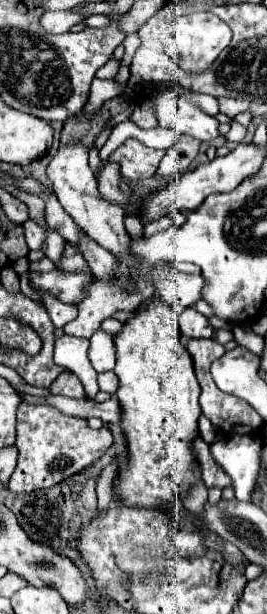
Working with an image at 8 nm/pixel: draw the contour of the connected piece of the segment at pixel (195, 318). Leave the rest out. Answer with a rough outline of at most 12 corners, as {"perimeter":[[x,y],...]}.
{"perimeter":[[186,308],[178,316],[182,342],[212,338],[208,318]]}

